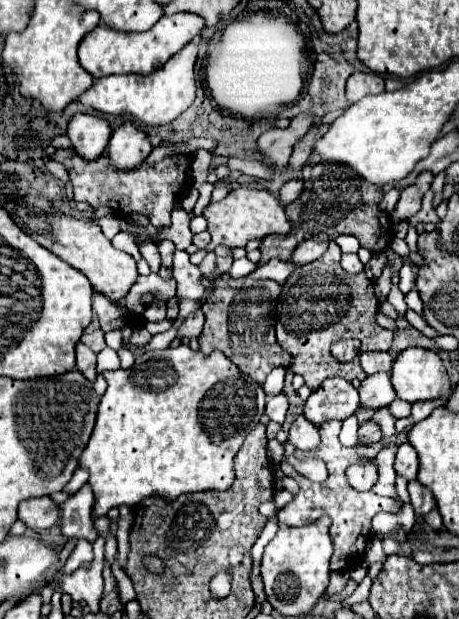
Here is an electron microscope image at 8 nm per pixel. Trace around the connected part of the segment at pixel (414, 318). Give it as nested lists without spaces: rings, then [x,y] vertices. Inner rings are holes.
[[[409,309],[409,311],[405,313],[405,319],[407,319],[415,329],[419,329],[423,335],[427,335],[427,337],[429,337],[431,333],[433,333],[433,335],[437,335],[437,333],[435,333],[435,331],[433,331],[433,329],[431,329],[423,319],[421,319],[421,315],[419,315],[419,313],[415,313],[415,311],[411,311],[411,309]]]

